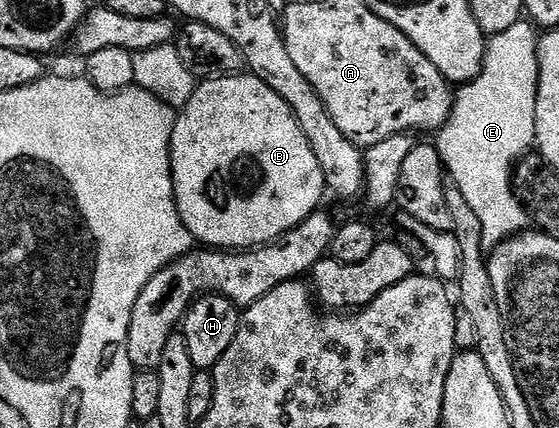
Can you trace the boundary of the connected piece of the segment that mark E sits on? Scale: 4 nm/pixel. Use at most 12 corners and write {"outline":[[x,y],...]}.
{"outline":[[538,29],[488,37],[435,136],[485,250],[527,224]]}

